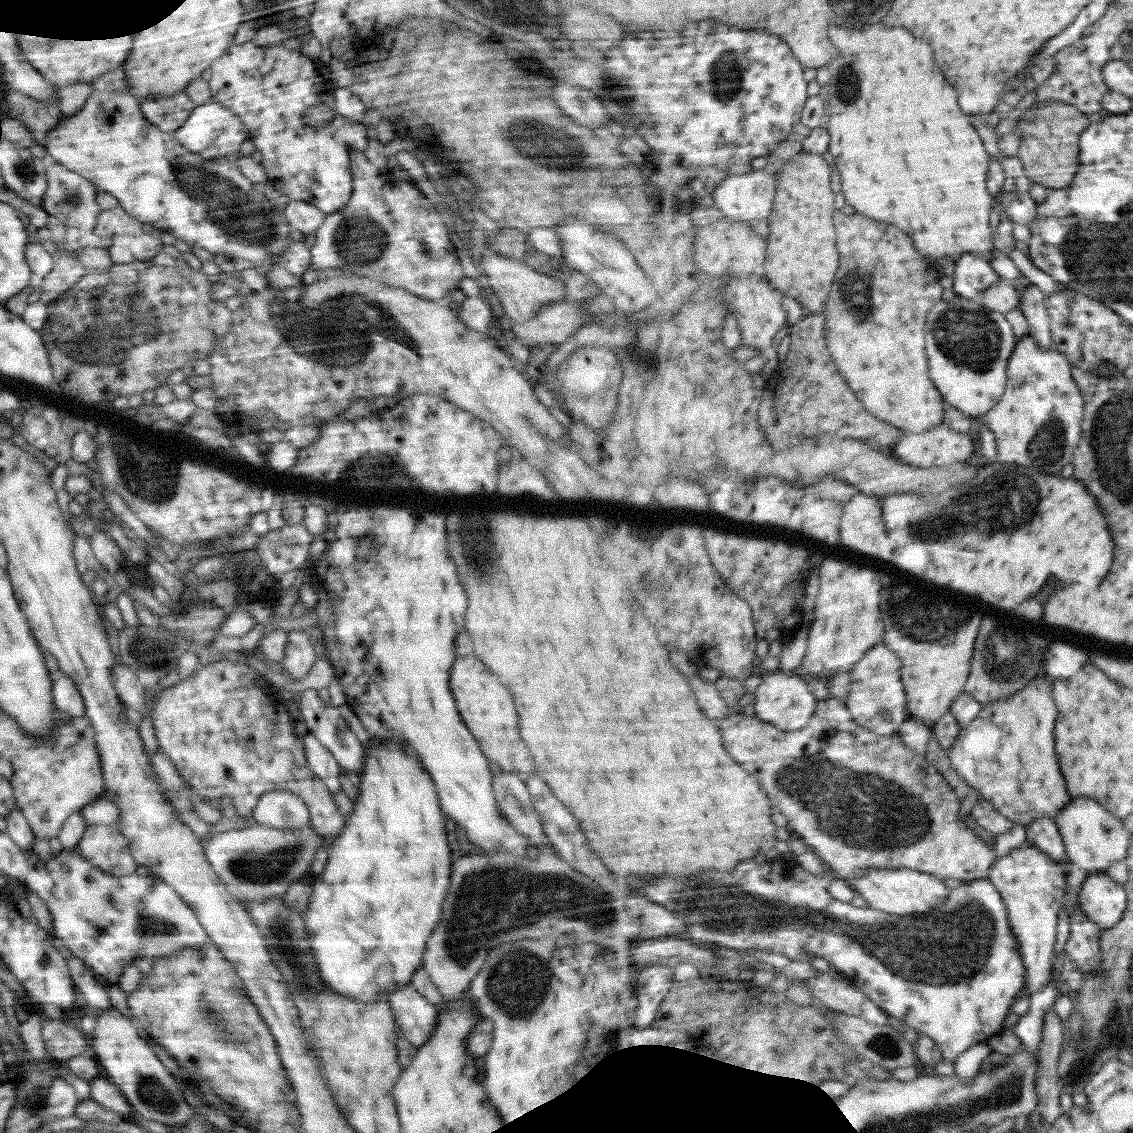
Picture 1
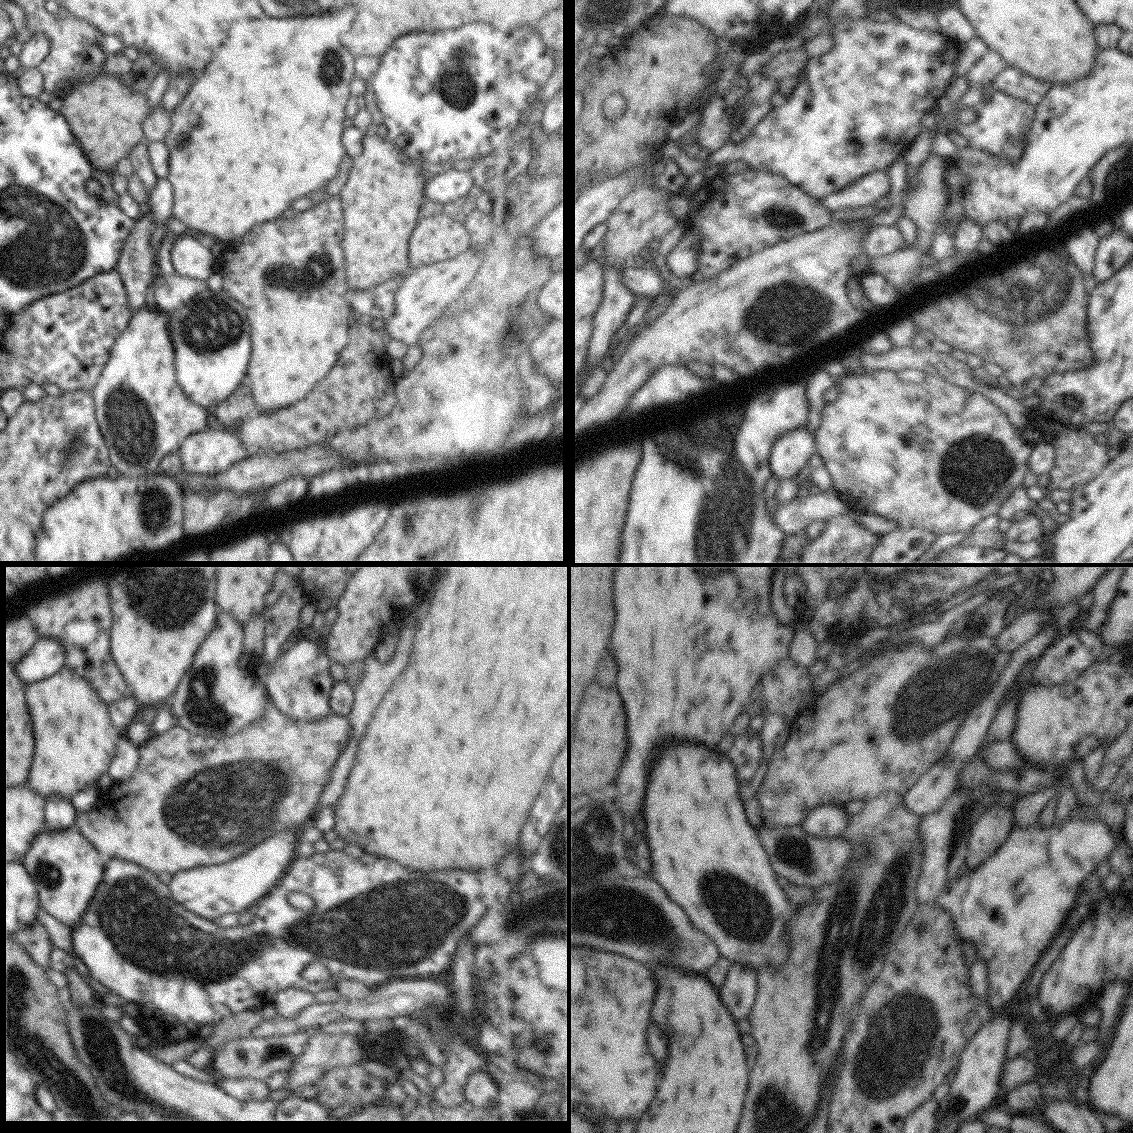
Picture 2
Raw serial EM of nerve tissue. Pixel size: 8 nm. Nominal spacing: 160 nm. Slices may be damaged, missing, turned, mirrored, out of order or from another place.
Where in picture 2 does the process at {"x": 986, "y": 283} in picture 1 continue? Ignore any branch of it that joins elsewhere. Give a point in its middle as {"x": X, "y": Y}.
{"x": 191, "y": 258}

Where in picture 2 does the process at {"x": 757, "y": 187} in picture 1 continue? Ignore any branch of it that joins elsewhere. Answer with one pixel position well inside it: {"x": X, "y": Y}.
{"x": 450, "y": 185}

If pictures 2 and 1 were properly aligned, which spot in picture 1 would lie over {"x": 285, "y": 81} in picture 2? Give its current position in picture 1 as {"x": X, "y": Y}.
{"x": 877, "y": 80}

